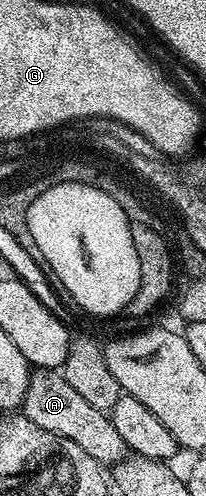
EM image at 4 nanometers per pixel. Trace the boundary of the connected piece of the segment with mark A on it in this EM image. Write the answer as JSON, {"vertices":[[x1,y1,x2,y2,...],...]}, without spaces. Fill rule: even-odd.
{"vertices":[[34,369,29,376,23,413,31,424,39,424,39,428,47,428,47,432,55,432,64,438,75,440,87,456,100,462,102,467,109,468,126,457,127,451,123,444,123,436,115,432,112,417,99,408,91,408,71,384,67,384,64,373,57,370]]}

